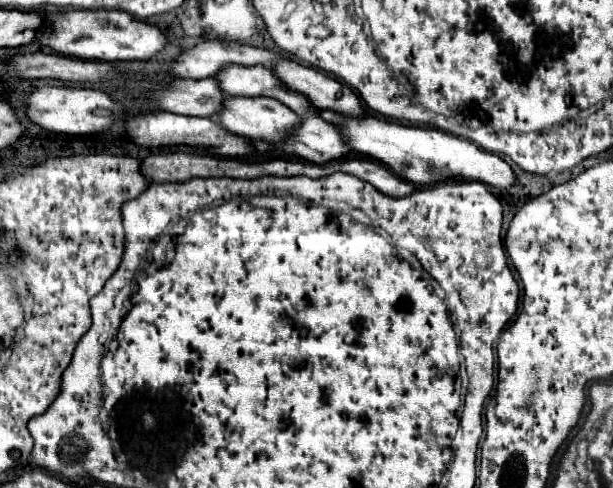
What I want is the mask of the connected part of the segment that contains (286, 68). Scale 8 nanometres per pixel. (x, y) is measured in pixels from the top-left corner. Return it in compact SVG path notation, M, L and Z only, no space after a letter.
M287 58L287 60L277 60L271 66L271 70L279 78L281 84L303 94L319 108L325 108L325 110L329 108L339 114L365 116L359 98L355 96L355 92L349 86L329 78L327 74L323 74L311 66L303 66L299 62Z

